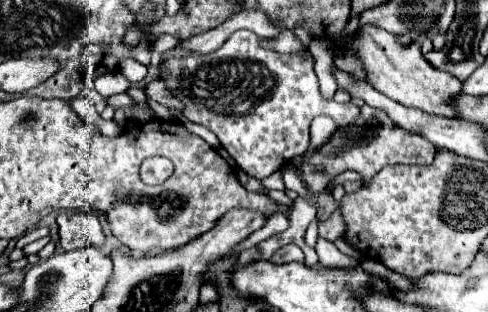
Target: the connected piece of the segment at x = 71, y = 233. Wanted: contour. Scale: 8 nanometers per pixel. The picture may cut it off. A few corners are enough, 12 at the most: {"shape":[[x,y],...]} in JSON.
{"shape":[[93,214],[57,216],[63,250],[101,246],[105,234]]}

